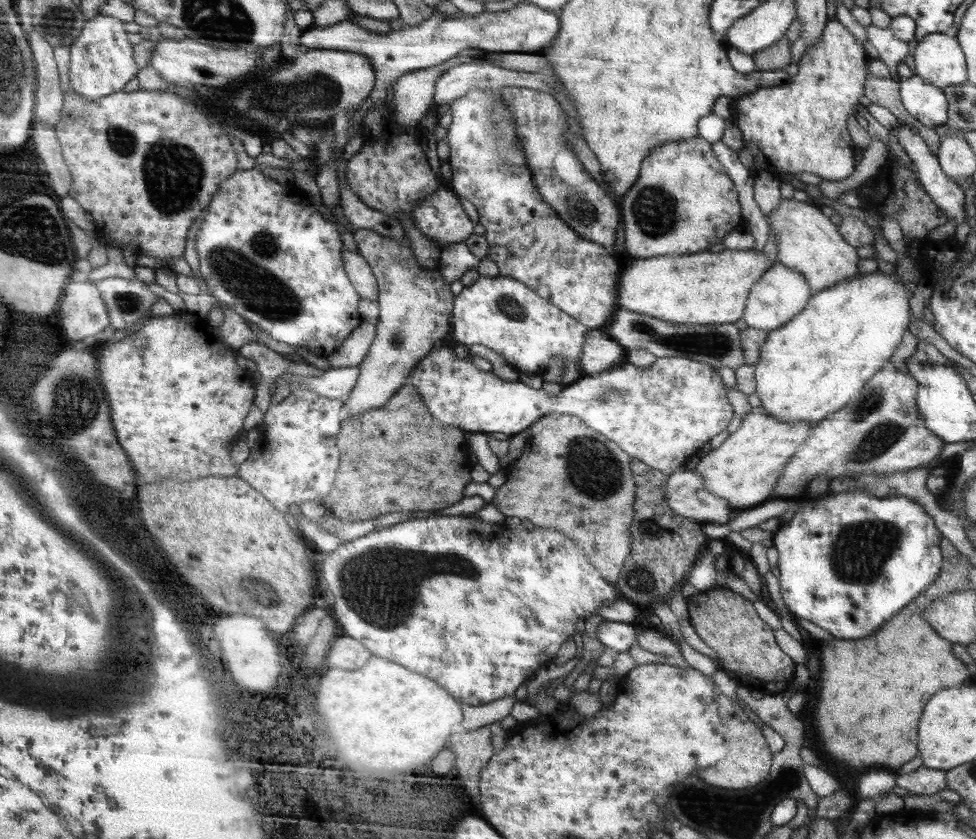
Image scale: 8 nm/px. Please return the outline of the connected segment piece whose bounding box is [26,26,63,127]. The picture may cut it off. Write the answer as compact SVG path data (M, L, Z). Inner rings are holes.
M32 26L28 34L28 42L32 46L34 52L34 62L36 62L36 108L34 108L34 116L44 124L53 127L58 122L63 107L63 93L60 88L60 74L58 66L53 55L53 46L47 41L46 36L40 34L40 29Z

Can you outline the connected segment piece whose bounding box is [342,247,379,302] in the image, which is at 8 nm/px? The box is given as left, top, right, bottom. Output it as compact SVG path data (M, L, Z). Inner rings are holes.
M345 247L342 248L342 257L346 272L355 289L363 295L364 299L372 302L378 300L377 279L366 259L358 251L352 251Z

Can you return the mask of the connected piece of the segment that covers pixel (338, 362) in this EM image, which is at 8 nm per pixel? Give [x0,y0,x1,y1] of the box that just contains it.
[327,321,376,368]

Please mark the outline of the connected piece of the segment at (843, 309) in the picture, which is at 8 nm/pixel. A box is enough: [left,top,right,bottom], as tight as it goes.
[755,270,910,424]

